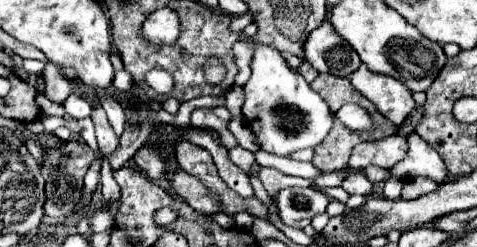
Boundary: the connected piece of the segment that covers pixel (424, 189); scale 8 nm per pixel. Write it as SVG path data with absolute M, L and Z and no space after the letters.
M413 178L413 180L407 180L405 184L403 184L403 194L401 194L401 198L405 198L405 200L415 200L415 198L419 198L419 196L423 196L423 194L429 194L429 192L433 192L437 188L437 184L433 182L433 180L427 180L427 178Z

